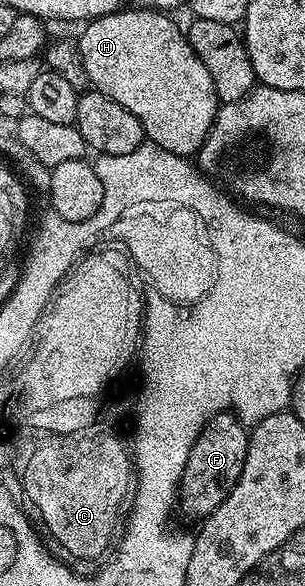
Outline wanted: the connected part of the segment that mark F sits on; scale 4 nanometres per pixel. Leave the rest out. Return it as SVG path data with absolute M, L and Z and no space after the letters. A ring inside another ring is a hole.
M227 412L211 418L202 427L196 444L192 444L182 482L178 486L176 502L180 510L195 520L207 518L212 512L216 512L216 508L220 508L220 504L232 492L236 480L240 480L249 443L247 427L237 414Z

